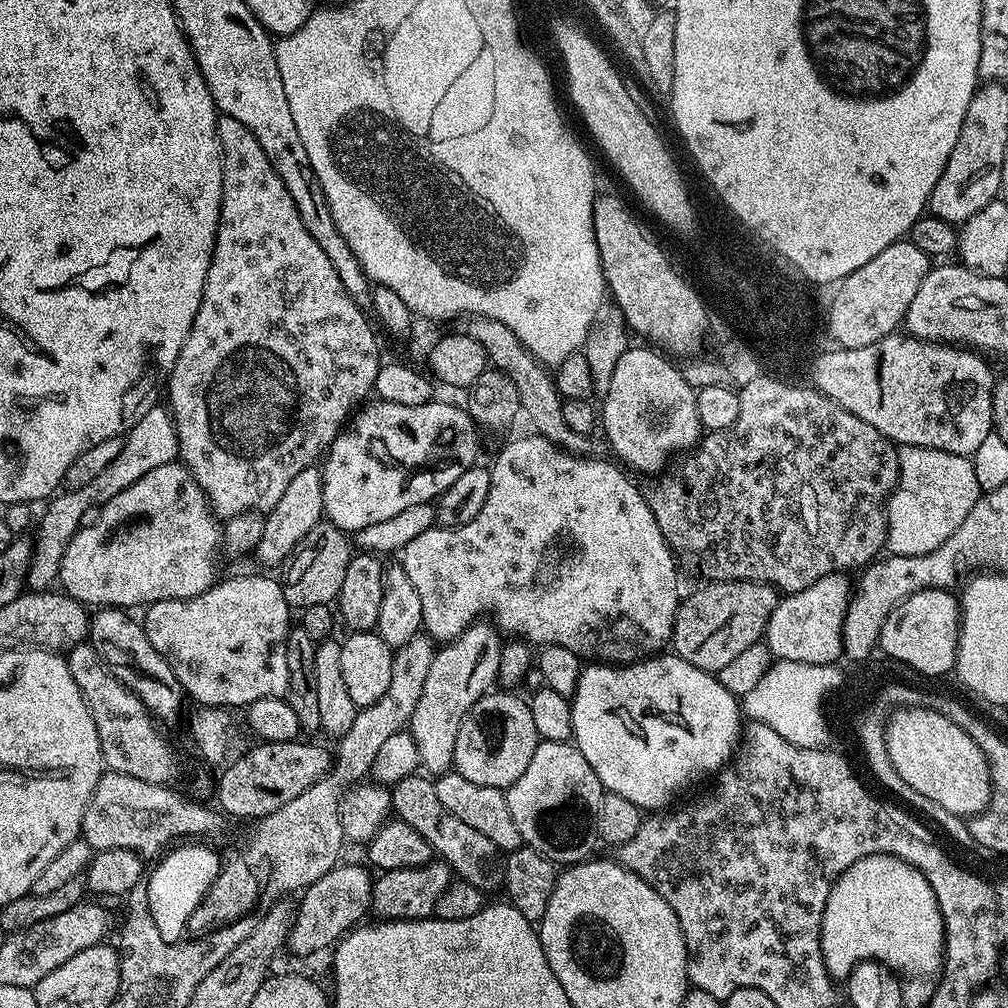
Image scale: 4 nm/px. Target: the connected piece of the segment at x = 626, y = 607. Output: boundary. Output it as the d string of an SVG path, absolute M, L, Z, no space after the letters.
M527 435L510 441L497 454L496 461L490 464L492 473L490 494L486 494L486 503L482 505L478 518L457 528L434 526L430 530L426 530L426 534L418 534L418 538L414 538L414 542L405 546L402 563L406 570L406 578L410 578L411 584L414 585L414 591L418 593L418 599L422 601L423 631L433 641L447 642L461 636L472 624L477 623L483 617L480 616L483 612L492 612L493 618L491 617L491 619L501 633L509 632L512 635L509 637L519 638L532 646L550 644L562 646L588 662L623 666L635 664L645 658L657 655L663 649L660 647L663 644L665 647L671 641L676 610L682 603L682 591L680 592L679 586L676 585L676 560L672 557L673 549L664 539L645 493L640 493L632 485L631 478L633 479L633 477L623 467L615 468L608 460L588 460L592 458L584 454L563 451L545 436Z

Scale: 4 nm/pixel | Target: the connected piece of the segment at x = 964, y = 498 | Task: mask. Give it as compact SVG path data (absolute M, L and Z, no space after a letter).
M901 445L897 452L900 480L885 509L888 522L886 548L891 555L914 557L937 549L962 524L982 491L967 456L910 445Z

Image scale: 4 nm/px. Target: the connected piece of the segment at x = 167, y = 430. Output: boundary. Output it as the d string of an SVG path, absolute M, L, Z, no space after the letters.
M164 406L146 410L146 414L142 414L139 422L123 437L122 443L124 445L117 450L116 457L105 468L98 469L81 488L72 488L69 492L61 491L53 495L47 501L48 509L41 516L39 513L38 523L34 528L36 540L34 539L32 559L26 577L27 587L31 591L42 592L51 589L57 583L66 546L80 531L79 518L86 510L100 508L106 502L110 502L114 494L122 494L126 486L134 486L134 482L138 482L142 474L150 474L150 470L158 470L158 466L173 463L180 454L180 443L172 414Z

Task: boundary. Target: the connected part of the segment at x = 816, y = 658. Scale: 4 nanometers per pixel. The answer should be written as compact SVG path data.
M843 572L818 578L806 590L785 595L770 614L764 631L763 643L776 660L806 662L807 664L836 664L844 651L844 615L852 595L853 585Z

